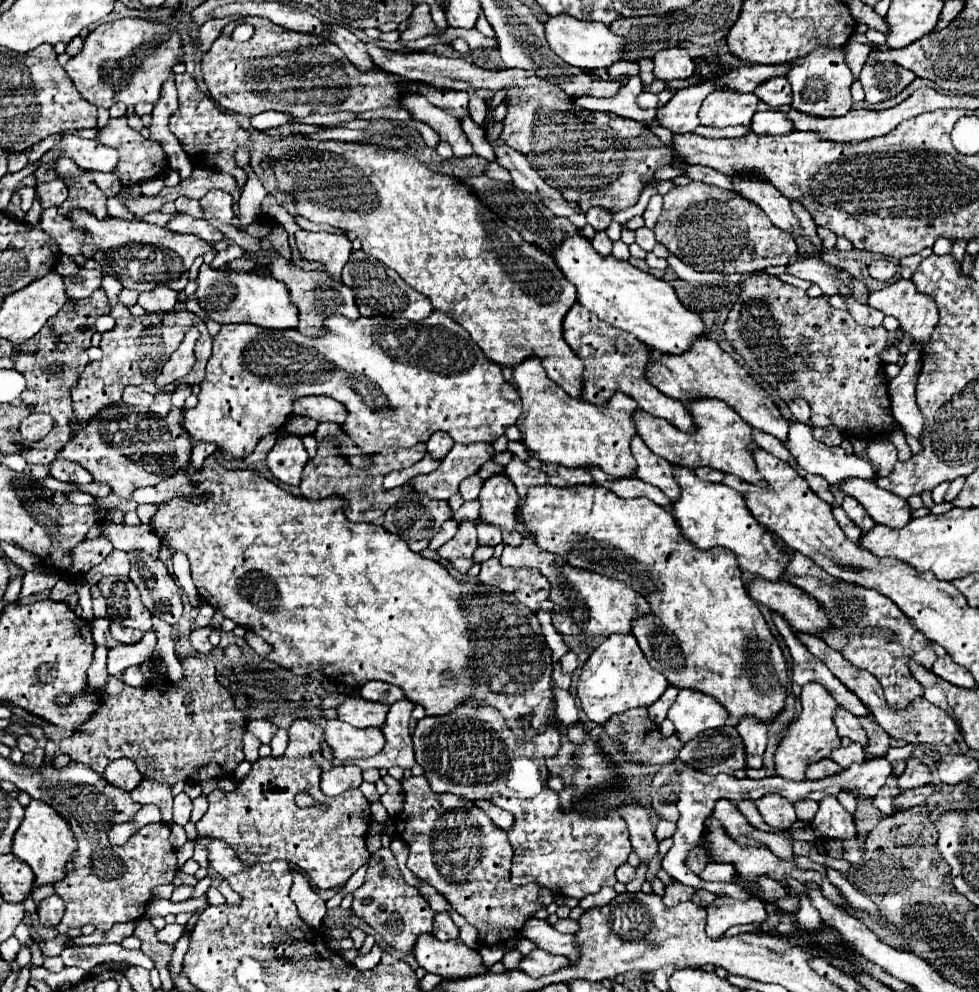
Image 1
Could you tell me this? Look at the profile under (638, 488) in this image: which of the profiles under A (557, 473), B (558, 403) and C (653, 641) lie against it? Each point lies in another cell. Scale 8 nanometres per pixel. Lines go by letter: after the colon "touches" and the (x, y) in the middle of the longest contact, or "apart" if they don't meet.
A: touches (591, 475)
B: touches (608, 473)
C: touches (632, 498)

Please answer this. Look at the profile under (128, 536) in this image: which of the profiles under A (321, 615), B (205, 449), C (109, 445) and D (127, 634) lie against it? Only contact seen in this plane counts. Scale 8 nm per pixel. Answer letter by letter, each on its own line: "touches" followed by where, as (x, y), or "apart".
A: touches (156, 535)
B: apart
C: apart
D: apart

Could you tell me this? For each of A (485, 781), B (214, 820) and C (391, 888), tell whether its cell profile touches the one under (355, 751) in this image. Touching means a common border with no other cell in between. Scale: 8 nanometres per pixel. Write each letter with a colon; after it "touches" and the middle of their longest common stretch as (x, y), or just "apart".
A: apart
B: touches (324, 735)
C: apart

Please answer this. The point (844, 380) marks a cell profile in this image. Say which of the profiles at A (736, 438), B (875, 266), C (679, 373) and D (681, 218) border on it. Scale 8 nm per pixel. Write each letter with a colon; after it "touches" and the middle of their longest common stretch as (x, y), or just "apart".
A: apart
B: apart
C: touches (754, 377)
D: touches (754, 270)

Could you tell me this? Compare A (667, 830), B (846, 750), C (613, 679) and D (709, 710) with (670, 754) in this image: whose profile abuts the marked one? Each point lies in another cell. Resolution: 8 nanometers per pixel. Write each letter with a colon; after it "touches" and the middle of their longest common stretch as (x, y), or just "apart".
A: apart
B: apart
C: touches (623, 712)
D: touches (679, 737)

